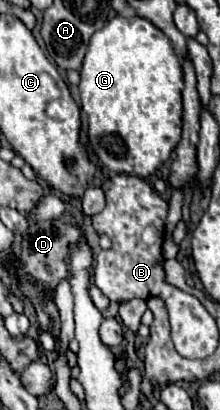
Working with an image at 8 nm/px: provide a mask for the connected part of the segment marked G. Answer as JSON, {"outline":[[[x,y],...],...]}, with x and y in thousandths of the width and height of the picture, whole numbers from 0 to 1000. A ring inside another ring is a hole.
{"outline":[[[527,39],[464,73],[445,73],[400,112],[373,171],[364,171],[364,259],[400,283],[400,341],[445,390],[509,420],[582,420],[627,434],[700,424],[700,415],[755,395],[818,346],[827,302],[827,146],[800,132],[782,102],[682,49],[600,39]]]}

